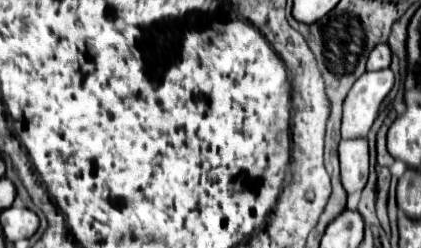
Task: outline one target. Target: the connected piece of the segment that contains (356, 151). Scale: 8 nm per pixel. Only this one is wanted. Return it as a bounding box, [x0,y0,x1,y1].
[339,139,369,193]

